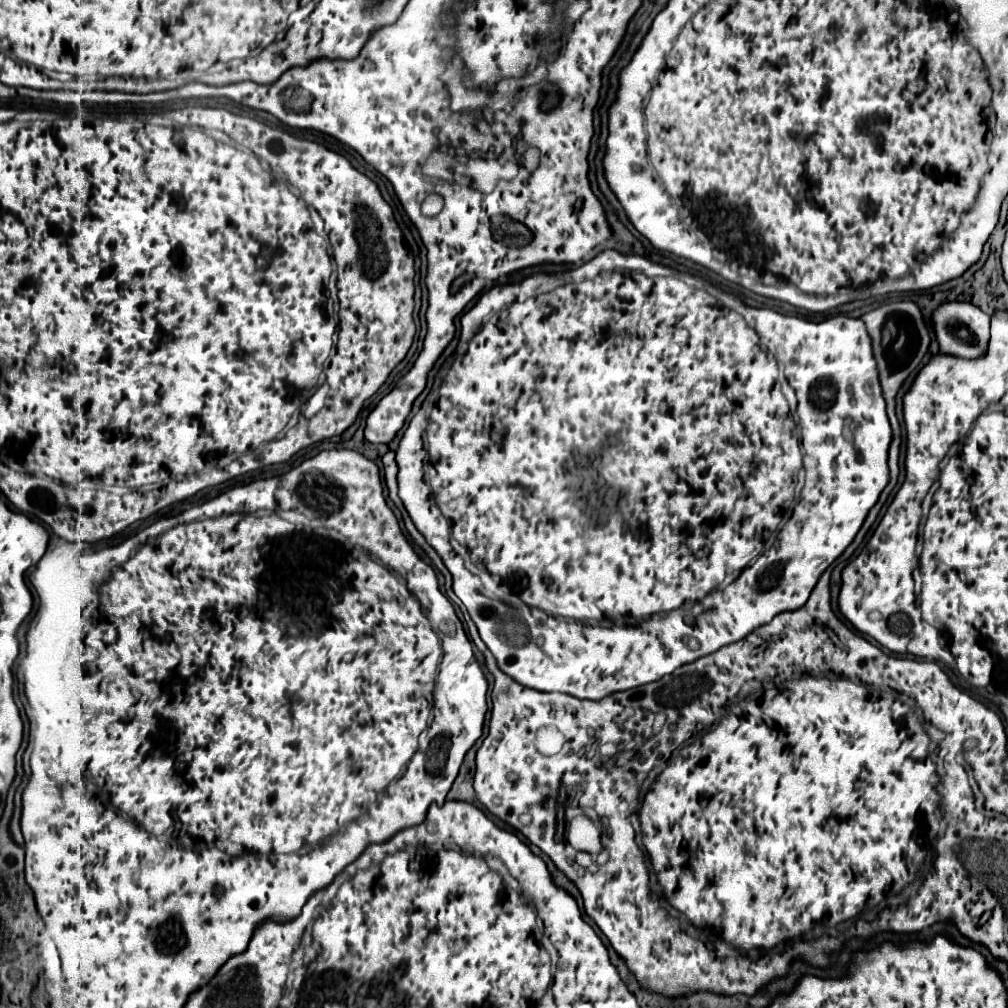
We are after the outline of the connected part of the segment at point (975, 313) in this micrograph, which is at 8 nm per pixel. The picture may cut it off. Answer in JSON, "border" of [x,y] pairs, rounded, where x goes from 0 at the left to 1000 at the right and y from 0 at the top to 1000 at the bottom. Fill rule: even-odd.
{"border":[[[940,299],[931,303],[925,309],[923,316],[925,316],[929,338],[935,350],[958,354],[958,356],[976,352],[976,344],[980,344],[980,332],[982,332],[982,314],[976,309],[972,309],[968,303],[954,301],[954,299]]]}

